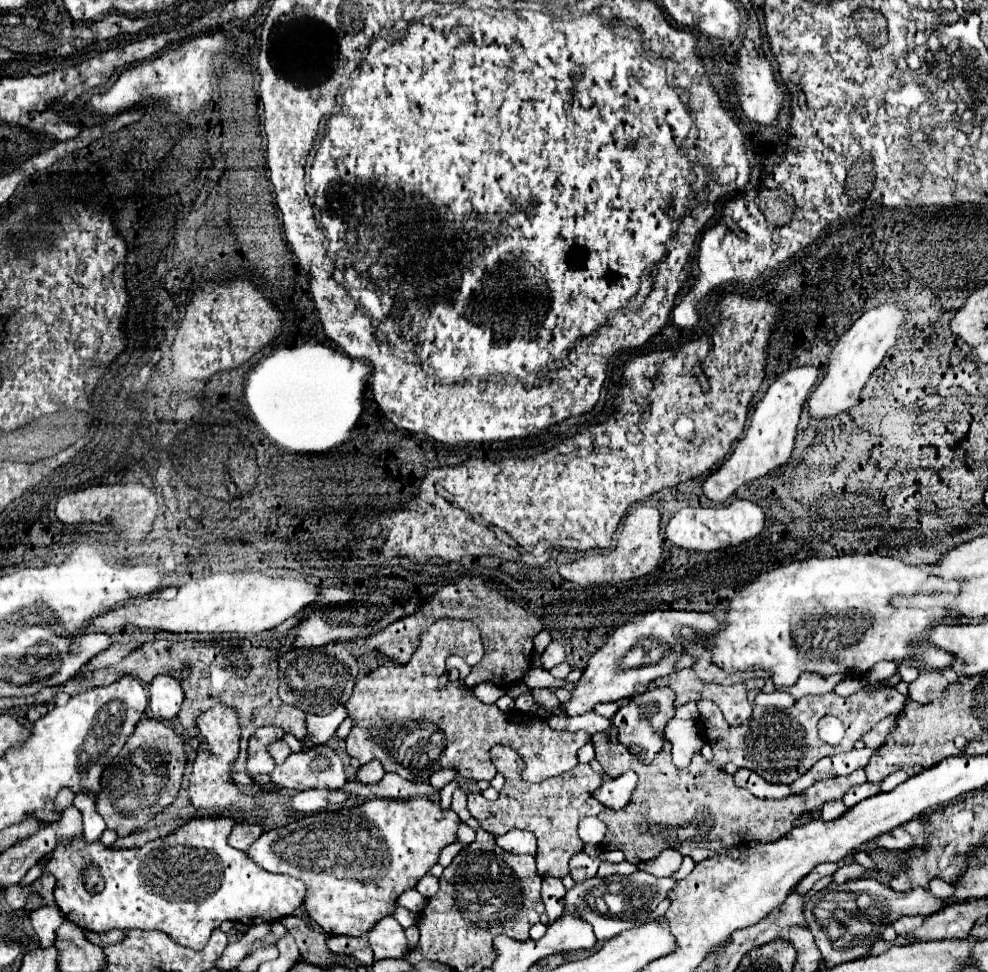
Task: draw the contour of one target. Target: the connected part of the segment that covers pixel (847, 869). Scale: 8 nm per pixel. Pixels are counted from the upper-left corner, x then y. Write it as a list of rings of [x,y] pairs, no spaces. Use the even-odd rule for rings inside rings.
[[[845,864],[845,866],[841,866],[835,874],[833,874],[833,882],[835,884],[845,884],[847,880],[853,880],[853,878],[859,878],[859,876],[863,876],[867,870],[863,868],[863,866],[859,866],[859,864]]]

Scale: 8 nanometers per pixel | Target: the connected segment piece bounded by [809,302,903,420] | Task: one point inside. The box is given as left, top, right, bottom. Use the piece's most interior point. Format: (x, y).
(860, 350)

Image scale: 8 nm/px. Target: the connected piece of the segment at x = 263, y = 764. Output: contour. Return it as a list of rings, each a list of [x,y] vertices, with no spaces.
[[[265,726],[259,728],[251,738],[249,738],[249,758],[247,758],[247,774],[255,776],[255,774],[269,774],[275,768],[273,758],[267,754],[267,744],[281,740],[285,732],[281,732],[281,728],[273,728],[273,726]]]

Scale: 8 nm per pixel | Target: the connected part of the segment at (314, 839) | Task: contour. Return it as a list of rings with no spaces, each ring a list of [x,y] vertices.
[[[375,796],[351,808],[323,810],[287,828],[263,832],[245,854],[269,872],[303,880],[307,884],[307,914],[325,934],[363,936],[377,920],[393,916],[397,898],[417,886],[417,880],[439,862],[445,846],[457,842],[459,824],[455,812],[443,810],[427,796],[409,800]]]

